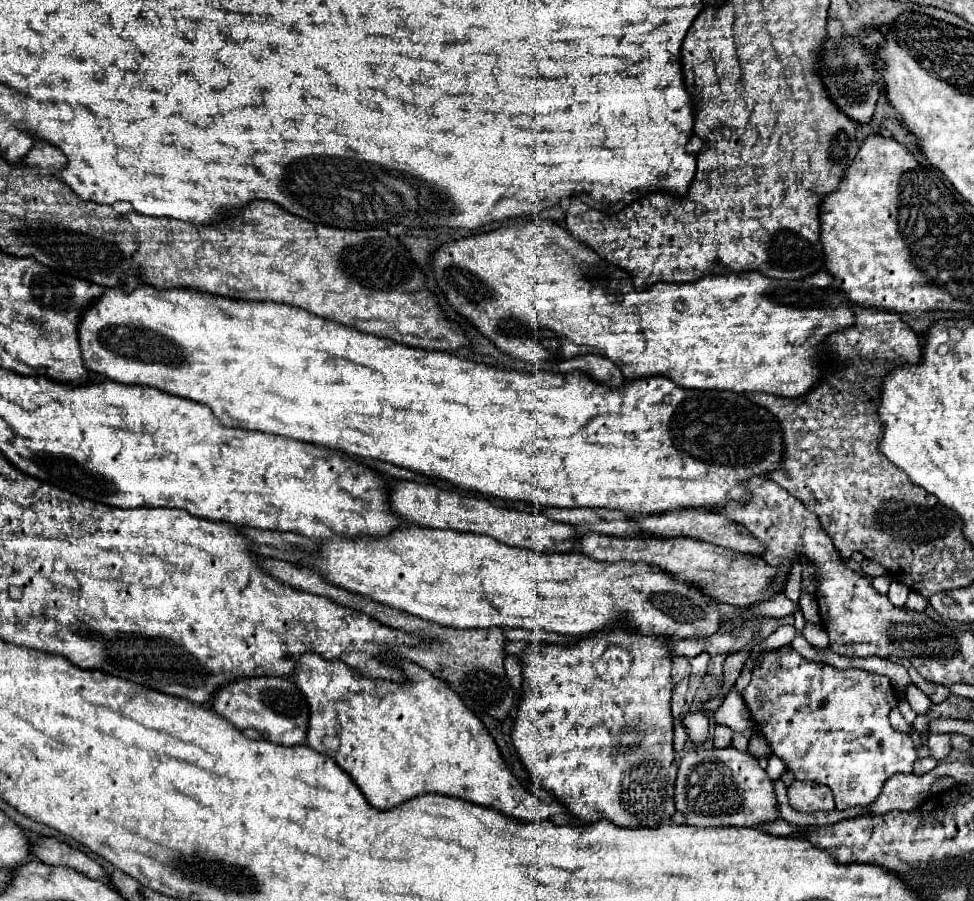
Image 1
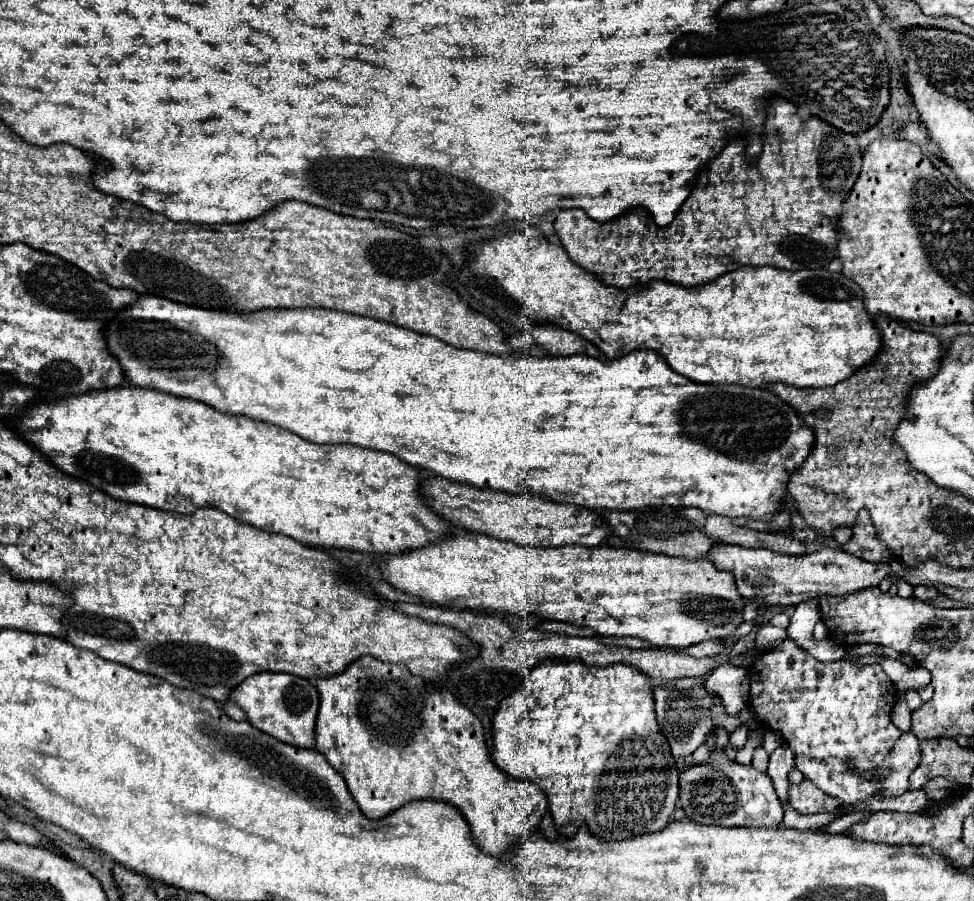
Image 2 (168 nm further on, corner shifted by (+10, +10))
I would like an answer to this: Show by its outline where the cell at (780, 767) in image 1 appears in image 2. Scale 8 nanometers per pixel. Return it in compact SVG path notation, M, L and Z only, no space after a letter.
M767 729L767 731L765 731L765 739L763 739L763 749L765 749L767 753L773 753L779 745L781 745L781 737L779 737L777 733L773 733L771 729Z

